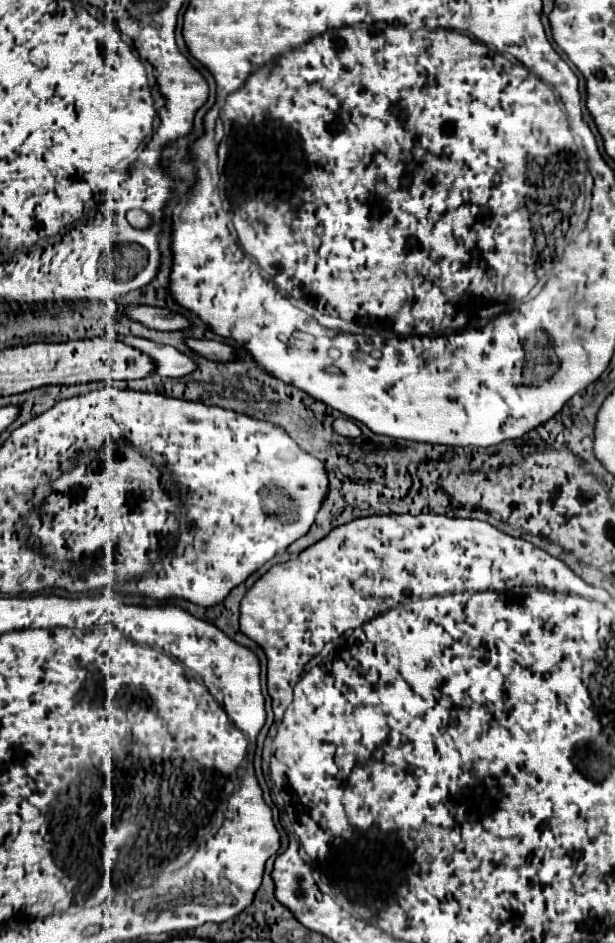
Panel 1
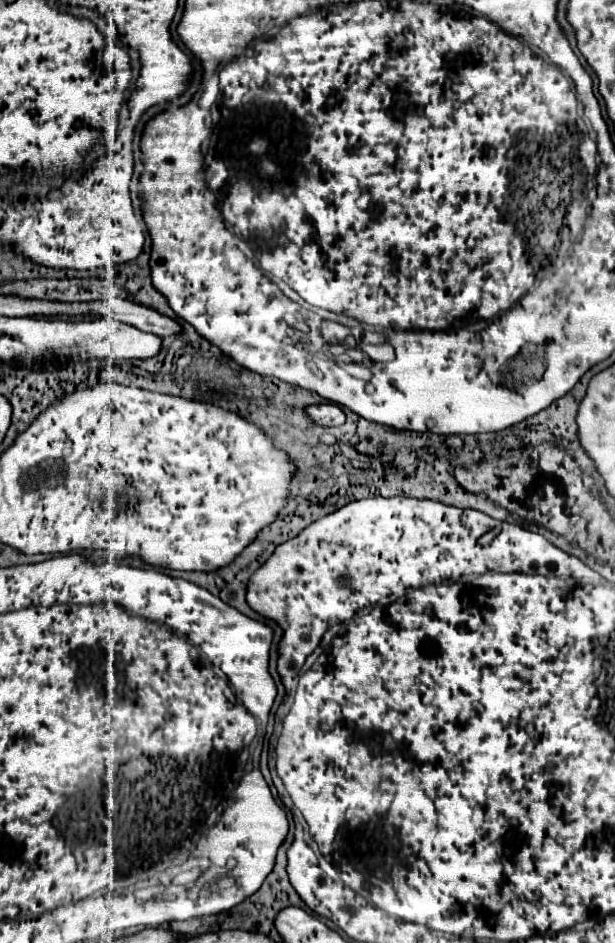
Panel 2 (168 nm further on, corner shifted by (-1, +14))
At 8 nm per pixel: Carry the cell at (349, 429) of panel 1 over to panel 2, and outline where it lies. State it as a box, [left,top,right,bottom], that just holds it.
[306,403,346,427]

